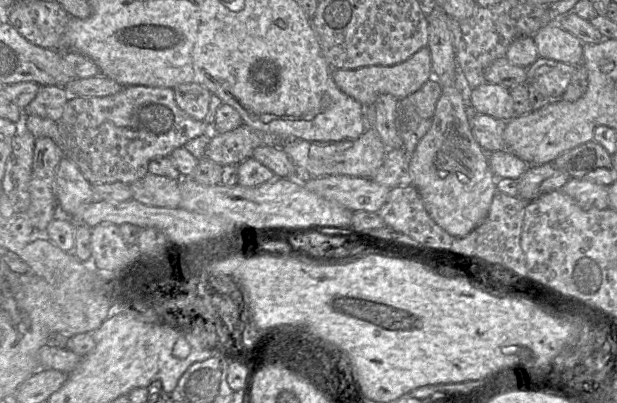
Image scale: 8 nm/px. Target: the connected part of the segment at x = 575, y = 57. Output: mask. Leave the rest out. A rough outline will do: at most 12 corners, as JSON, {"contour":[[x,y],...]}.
{"contour":[[559,24],[534,36],[539,56],[579,66],[583,42]]}

